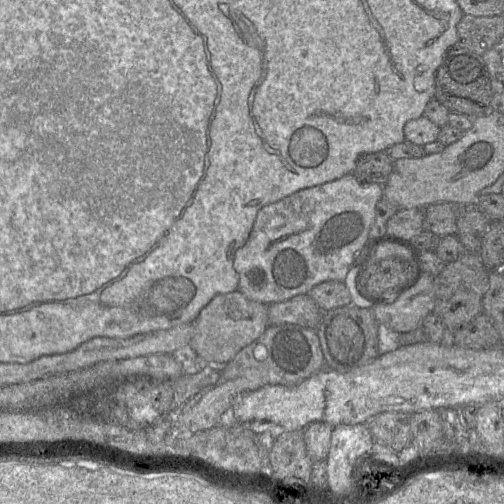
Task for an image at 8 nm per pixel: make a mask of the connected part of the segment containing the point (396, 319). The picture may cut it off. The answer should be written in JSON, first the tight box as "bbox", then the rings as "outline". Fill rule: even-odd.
{"bbox":[372,272,435,333],"outline":[[[424,272],[418,283],[391,304],[372,306],[378,323],[397,333],[413,332],[421,328],[424,318],[434,310],[435,276]]]}

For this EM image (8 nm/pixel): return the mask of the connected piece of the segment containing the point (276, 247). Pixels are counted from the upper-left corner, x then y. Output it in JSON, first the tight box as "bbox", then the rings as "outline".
{"bbox":[233,173,383,305],"outline":[[[353,173],[317,186],[301,189],[277,202],[262,207],[246,243],[237,249],[233,267],[239,276],[238,290],[249,300],[270,305],[307,294],[315,285],[329,280],[344,282],[357,253],[367,244],[383,187],[362,184]]]}

